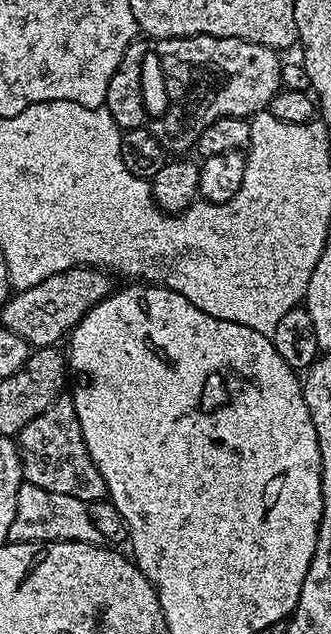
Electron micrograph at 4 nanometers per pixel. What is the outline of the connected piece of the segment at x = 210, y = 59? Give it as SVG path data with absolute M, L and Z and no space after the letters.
M198 34L192 38L164 38L158 43L159 66L163 69L163 86L171 93L171 103L163 118L150 123L149 129L155 139L163 145L164 151L175 156L186 155L194 147L195 141L213 124L222 118L246 118L266 111L273 96L281 89L279 71L281 58L268 46L246 42L240 38L218 38L208 34Z

